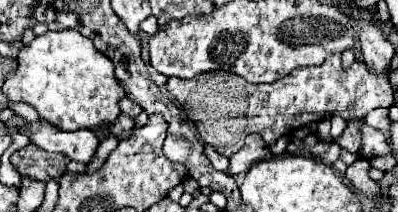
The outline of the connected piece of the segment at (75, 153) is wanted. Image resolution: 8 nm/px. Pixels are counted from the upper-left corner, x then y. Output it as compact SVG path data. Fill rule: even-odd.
M43 119L37 123L25 123L19 129L37 147L51 151L51 153L63 153L69 159L79 161L79 163L89 163L99 145L99 139L89 129L79 129L79 131L67 133L67 131L59 131L57 127L49 125Z

